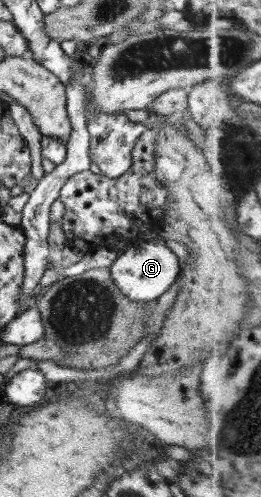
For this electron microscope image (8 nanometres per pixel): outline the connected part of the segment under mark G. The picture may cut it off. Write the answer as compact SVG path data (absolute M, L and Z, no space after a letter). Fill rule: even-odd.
M163 238L154 240L132 241L126 249L118 252L109 266L109 278L120 290L120 293L130 301L152 301L160 297L172 285L179 275L179 260L177 255L167 246Z

